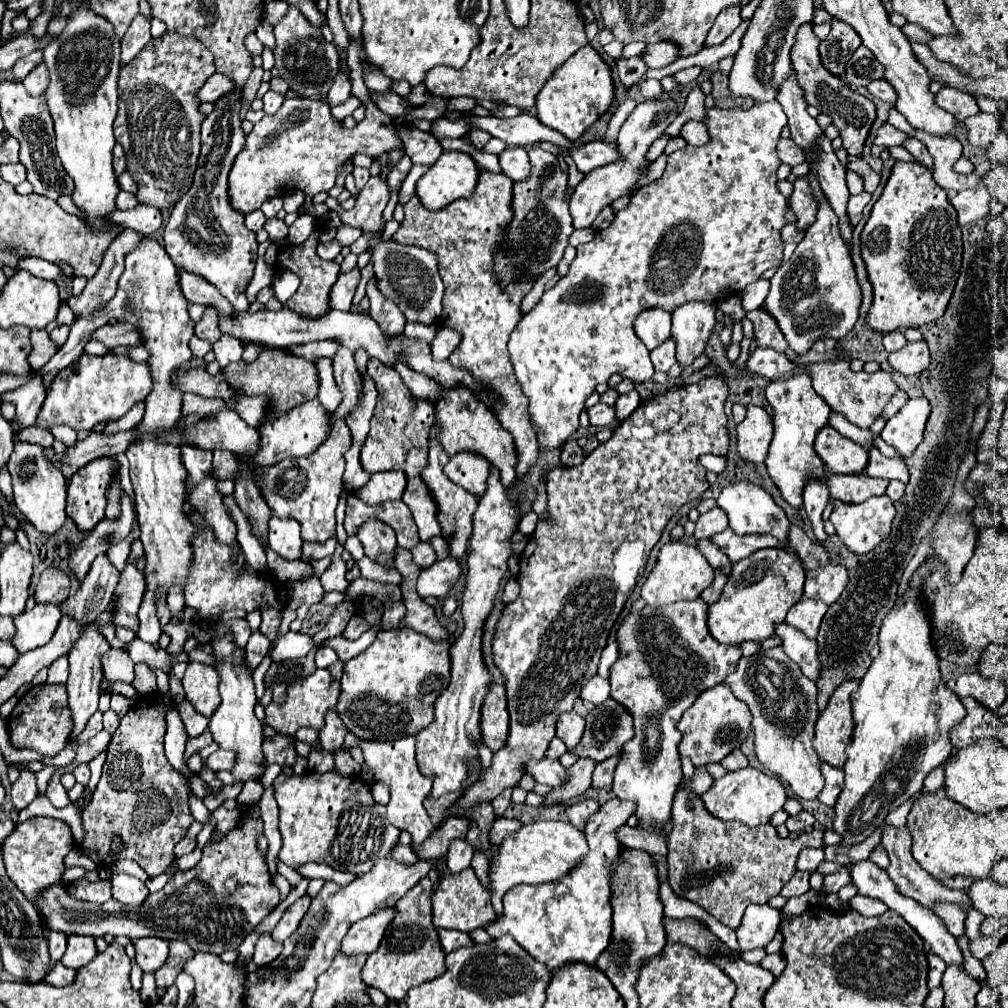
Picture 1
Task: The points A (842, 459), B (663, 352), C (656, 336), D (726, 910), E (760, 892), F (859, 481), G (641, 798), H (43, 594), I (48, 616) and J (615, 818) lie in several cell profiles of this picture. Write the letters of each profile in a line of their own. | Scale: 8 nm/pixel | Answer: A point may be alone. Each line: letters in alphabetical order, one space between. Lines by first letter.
A
B
C
D E
F
G
H
I
J

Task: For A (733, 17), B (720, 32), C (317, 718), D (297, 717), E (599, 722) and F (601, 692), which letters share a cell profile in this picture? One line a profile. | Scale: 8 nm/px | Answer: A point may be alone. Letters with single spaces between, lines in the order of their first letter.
A B
C D
E
F

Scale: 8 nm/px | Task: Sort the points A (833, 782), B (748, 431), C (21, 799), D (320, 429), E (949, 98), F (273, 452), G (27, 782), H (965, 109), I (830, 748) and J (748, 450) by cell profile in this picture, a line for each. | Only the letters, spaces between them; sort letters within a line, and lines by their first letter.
A
B J
C G
D F
E H
I

